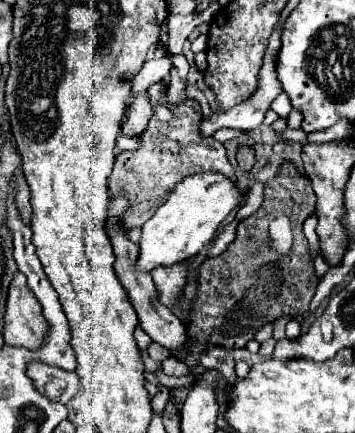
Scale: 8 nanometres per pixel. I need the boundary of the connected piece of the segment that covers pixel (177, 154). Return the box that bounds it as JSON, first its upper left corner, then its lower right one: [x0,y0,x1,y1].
[109,82,235,230]

